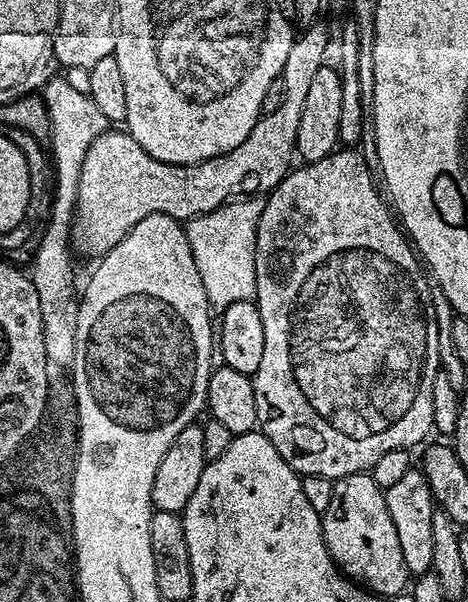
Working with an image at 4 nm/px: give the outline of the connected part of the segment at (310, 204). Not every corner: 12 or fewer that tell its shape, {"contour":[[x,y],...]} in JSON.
{"contour":[[361,150],[258,219],[259,432],[297,473],[433,432],[429,278]]}

